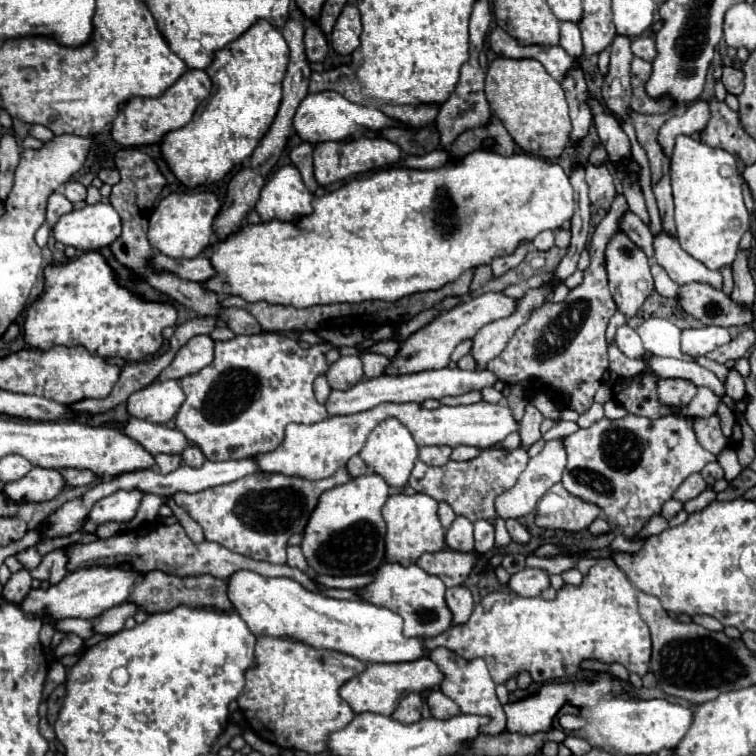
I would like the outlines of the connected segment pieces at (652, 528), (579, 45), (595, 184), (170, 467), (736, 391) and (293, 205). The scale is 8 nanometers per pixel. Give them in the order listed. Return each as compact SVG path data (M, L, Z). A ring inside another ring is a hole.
M655 516L651 518L651 522L647 522L647 526L643 526L643 530L637 534L637 538L647 538L653 534L661 534L667 528L667 520L663 516Z
M561 22L561 42L559 42L559 46L575 58L579 58L583 54L583 42L581 42L581 32L579 32L577 24Z
M587 164L585 168L587 172L587 184L589 184L589 196L591 196L591 204L603 210L611 208L613 198L617 196L617 188L615 188L615 178L613 172L607 164L603 166L593 166Z
M157 454L155 462L157 462L157 470L161 474L169 474L181 466L181 456L179 454L173 454L173 456L171 454Z
M733 368L729 370L729 374L725 378L725 392L727 392L727 396L731 396L735 400L743 398L743 394L745 394L745 378Z
M283 166L263 186L255 210L263 222L297 222L313 212L311 200L313 196L305 188L299 170L295 166Z

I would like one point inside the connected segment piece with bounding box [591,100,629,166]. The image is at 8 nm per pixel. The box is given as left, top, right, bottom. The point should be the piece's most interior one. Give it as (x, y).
(613, 138)

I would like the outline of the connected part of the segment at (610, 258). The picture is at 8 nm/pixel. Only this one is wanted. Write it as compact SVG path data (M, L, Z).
M623 232L615 234L615 238L611 238L611 242L607 244L607 250L605 250L605 258L607 258L611 296L619 308L619 312L625 314L625 318L633 318L637 314L637 310L643 306L643 302L647 300L647 296L653 292L649 260L647 260L645 252L641 248L637 248Z

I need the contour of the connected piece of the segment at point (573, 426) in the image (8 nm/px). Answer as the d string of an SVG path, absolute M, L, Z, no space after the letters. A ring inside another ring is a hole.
M561 420L561 422L557 422L549 432L543 434L543 440L553 440L553 438L569 436L569 434L573 434L573 432L577 432L577 430L579 430L579 424L577 424L577 422L565 422L565 420Z

